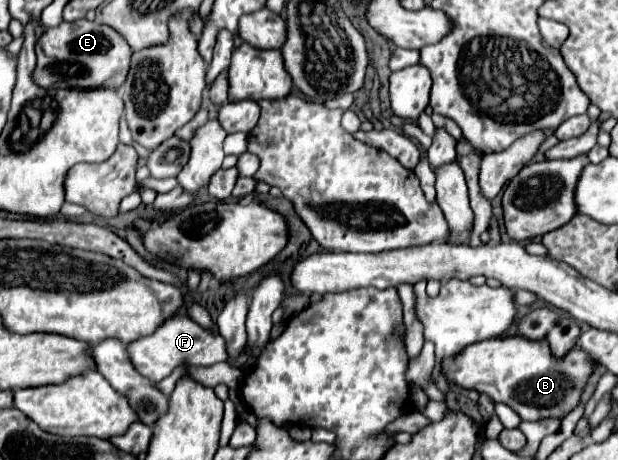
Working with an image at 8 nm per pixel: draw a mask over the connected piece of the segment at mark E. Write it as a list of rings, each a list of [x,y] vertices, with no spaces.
[[[95,20],[61,22],[57,28],[43,32],[37,40],[35,82],[43,88],[115,88],[119,90],[131,70],[131,46],[111,26]]]

